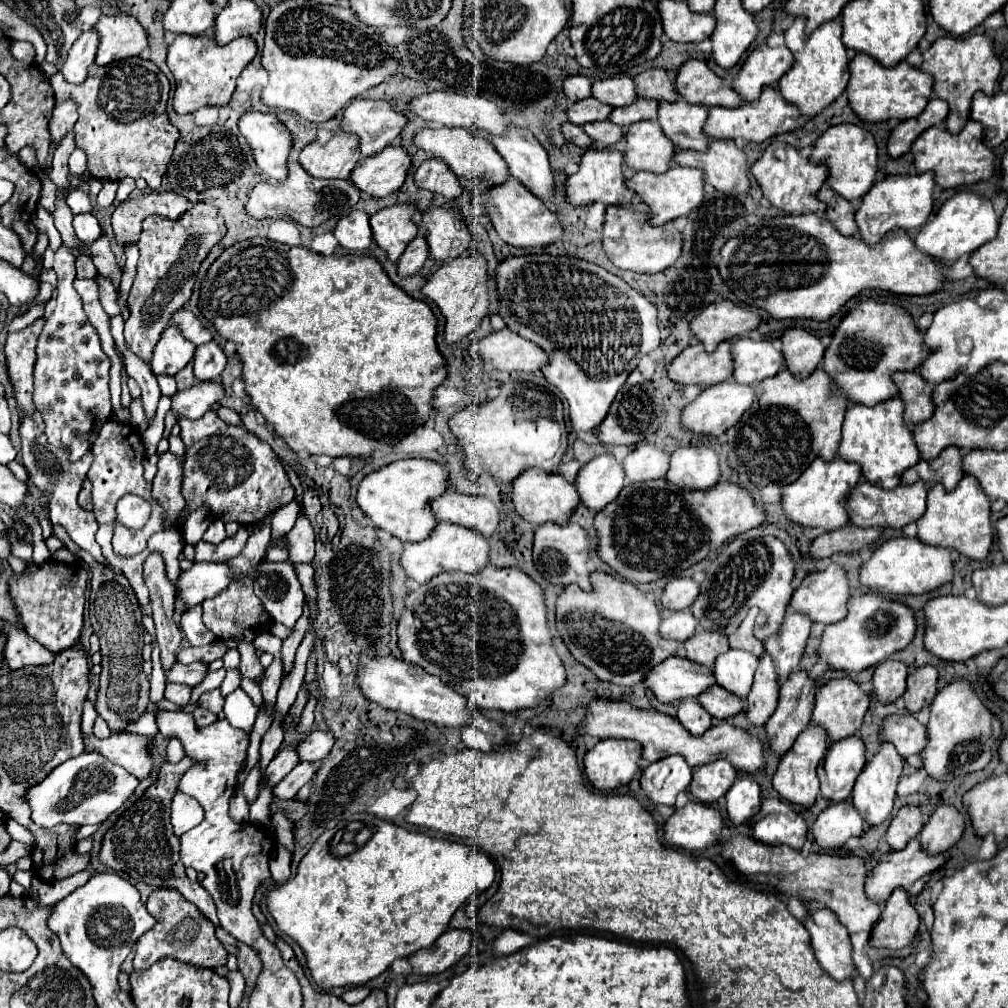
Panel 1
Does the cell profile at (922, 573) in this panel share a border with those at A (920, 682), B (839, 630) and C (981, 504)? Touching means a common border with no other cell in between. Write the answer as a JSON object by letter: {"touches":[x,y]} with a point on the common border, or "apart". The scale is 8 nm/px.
{"A":"apart","B":{"touches":[882,594]},"C":{"touches":[932,545]}}

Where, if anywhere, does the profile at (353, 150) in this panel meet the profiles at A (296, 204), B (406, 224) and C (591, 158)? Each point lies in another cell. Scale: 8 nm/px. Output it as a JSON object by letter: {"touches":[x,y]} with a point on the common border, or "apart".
{"A":{"touches":[319,177]},"B":"apart","C":"apart"}

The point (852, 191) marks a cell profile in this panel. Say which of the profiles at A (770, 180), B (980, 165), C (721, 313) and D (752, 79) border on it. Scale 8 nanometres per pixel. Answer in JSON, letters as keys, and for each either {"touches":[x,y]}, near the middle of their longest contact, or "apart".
{"A":{"touches":[824,165]},"B":"apart","C":"apart","D":"apart"}

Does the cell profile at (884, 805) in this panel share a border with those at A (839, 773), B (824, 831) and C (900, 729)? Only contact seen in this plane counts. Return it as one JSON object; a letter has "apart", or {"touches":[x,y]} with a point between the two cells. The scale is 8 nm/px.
{"A":{"touches":[857,777]},"B":{"touches":[859,812]},"C":{"touches":[892,745]}}

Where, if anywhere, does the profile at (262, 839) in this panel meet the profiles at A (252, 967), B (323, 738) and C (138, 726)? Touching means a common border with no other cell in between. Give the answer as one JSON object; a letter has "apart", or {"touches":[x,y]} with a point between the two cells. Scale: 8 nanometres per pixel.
{"A":{"touches":[253,950]},"B":"apart","C":{"touches":[156,721]}}

